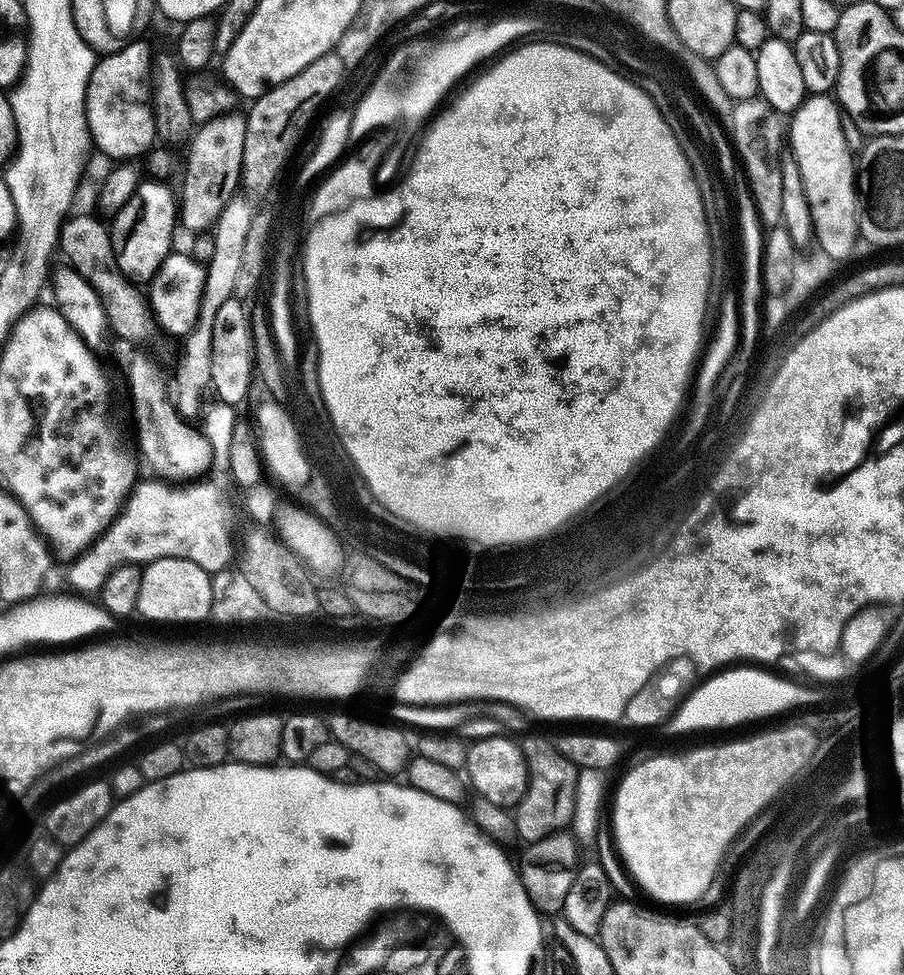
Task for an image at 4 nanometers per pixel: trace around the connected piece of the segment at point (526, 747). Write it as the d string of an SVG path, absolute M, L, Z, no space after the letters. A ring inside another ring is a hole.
M528 736L525 740L521 739L519 741L519 746L528 767L528 785L526 786L526 794L520 799L520 803L514 809L516 820L515 835L517 837L521 836L524 842L531 842L546 838L552 832L567 829L572 824L572 818L575 815L575 792L578 786L579 774L576 765L571 764L556 749L556 745L551 739L547 740L544 736Z

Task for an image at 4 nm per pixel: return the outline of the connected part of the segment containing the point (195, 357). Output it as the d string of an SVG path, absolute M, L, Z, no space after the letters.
M237 194L232 197L232 200L222 210L222 214L216 220L210 232L210 235L214 238L214 258L210 258L210 262L206 265L204 293L200 299L198 318L194 322L190 334L183 337L182 344L184 344L184 349L180 352L180 361L176 364L176 372L174 368L174 399L176 408L181 416L189 422L195 421L196 415L197 417L201 415L202 409L206 404L206 401L204 402L204 395L209 395L212 387L212 379L210 378L210 350L214 346L214 317L218 314L222 302L231 300L237 295L235 283L238 277L238 270L241 269L242 254L245 249L246 234L249 233L250 220L254 218L255 214L256 208L254 204L251 204L243 194Z

